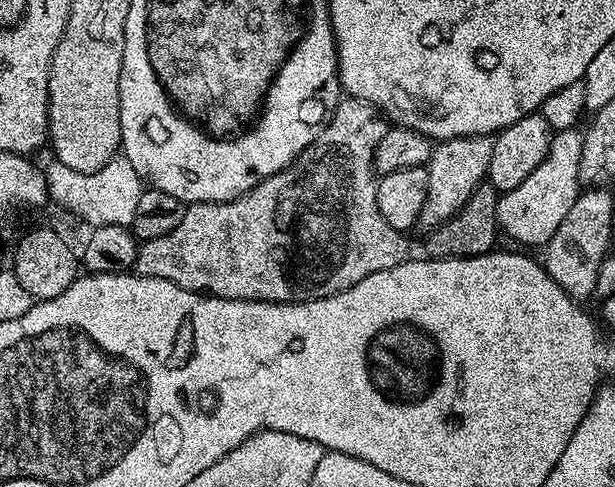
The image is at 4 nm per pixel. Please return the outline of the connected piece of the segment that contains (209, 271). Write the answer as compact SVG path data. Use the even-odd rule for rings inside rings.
M345 96L340 104L331 110L326 124L316 134L316 139L311 141L292 160L291 165L287 165L282 171L270 175L264 181L259 181L254 188L246 191L244 196L236 197L232 201L198 201L189 204L182 215L182 223L178 227L174 227L174 231L170 231L170 235L162 235L162 239L150 239L137 248L135 272L139 273L141 277L166 279L173 281L183 289L203 291L214 297L286 303L287 301L313 301L314 299L329 297L362 283L362 279L366 279L366 275L370 275L374 271L390 271L390 267L398 267L402 262L409 260L410 257L408 241L404 238L407 236L401 230L390 227L390 223L386 223L386 219L382 219L382 211L378 211L378 199L376 198L378 177L374 172L372 163L374 151L378 147L378 143L382 143L382 137L386 135L389 128L389 122L383 112L377 109L375 105L357 97Z

